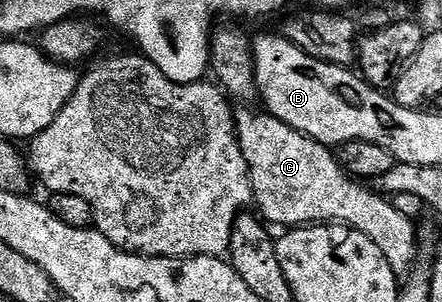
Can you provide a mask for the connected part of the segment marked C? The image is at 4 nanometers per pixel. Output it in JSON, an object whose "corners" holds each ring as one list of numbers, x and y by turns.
{"corners":[[239,109,235,111,235,132,239,138,241,145,241,153,245,153,245,161,249,165,249,177,251,178,251,194,253,196,254,206,257,208,258,214,262,216,268,224,283,227,279,229,294,229,304,225,326,225,328,223,341,223,344,227,352,227,361,233,365,233,365,237,369,237,369,241,373,241,373,245,377,245,377,249,381,249,381,253,385,253,385,261,389,261,389,265,393,269,397,277,403,277,410,274,414,268,414,261,417,257,417,233,415,231,416,224,414,220,402,216,395,208,394,202,390,198,384,197,382,194,369,191,368,186,360,185,356,180,352,179,350,175,344,172,340,165,336,152,319,143,316,139,311,139,307,135,302,135,297,129,293,129,289,125,285,125,285,121,281,121,277,117,264,113,262,110,251,111,255,109]]}

